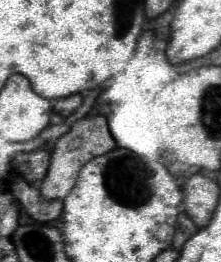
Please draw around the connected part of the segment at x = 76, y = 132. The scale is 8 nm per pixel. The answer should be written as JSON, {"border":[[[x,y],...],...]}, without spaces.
{"border":[[[89,115],[89,117],[83,117],[79,121],[73,123],[73,127],[69,129],[69,133],[65,133],[63,137],[57,139],[55,143],[55,149],[51,153],[51,165],[49,165],[49,171],[45,175],[45,179],[41,181],[41,195],[43,199],[63,199],[75,185],[77,181],[77,173],[81,171],[81,167],[85,163],[89,163],[93,157],[99,157],[99,155],[105,155],[109,151],[113,151],[117,145],[115,145],[115,139],[109,131],[109,125],[107,125],[107,117],[105,115]]]}

